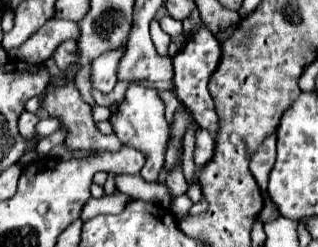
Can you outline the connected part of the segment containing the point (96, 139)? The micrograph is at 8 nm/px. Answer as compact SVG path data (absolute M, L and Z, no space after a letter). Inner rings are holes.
M74 82L46 96L42 112L48 116L60 116L68 128L68 150L118 150L122 142L110 134L104 136L92 120L92 108L82 100Z

